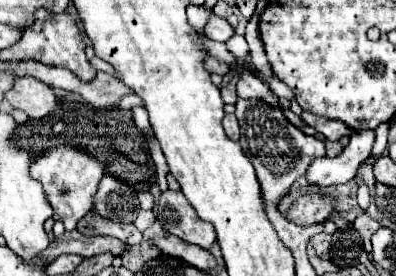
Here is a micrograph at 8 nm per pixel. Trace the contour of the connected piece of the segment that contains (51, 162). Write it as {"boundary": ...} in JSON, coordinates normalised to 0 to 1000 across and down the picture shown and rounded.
{"boundary":[[[159,514],[149,529],[119,536],[98,572],[83,580],[78,638],[88,638],[88,652],[98,652],[114,674],[124,739],[134,746],[139,775],[154,783],[164,833],[189,833],[194,804],[235,761],[250,652],[265,638],[265,594],[220,558],[210,536]]]}

